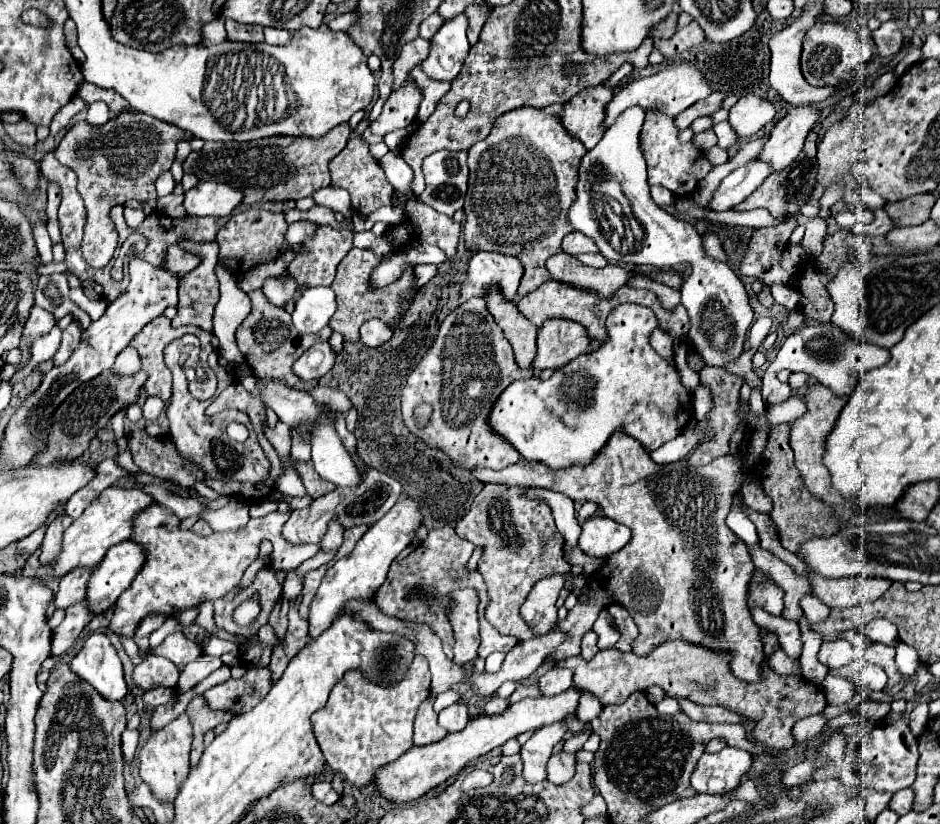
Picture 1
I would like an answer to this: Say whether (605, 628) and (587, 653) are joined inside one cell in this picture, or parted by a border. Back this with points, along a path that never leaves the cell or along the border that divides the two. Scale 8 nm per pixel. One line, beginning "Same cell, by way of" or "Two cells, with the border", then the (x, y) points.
Two cells, with the border (593, 631), (596, 632), (596, 634), (598, 635), (597, 645), (599, 650)

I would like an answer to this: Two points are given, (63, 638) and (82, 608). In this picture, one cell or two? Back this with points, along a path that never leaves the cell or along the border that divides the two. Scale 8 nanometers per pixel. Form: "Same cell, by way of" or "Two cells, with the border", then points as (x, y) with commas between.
Same cell, by way of (63, 634), (74, 621)

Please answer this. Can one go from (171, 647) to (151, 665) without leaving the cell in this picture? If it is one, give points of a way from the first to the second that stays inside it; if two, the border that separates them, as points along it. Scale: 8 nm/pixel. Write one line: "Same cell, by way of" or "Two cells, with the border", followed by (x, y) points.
Two cells, with the border (151, 655), (158, 655), (167, 658), (170, 662), (173, 662), (179, 668), (180, 672)

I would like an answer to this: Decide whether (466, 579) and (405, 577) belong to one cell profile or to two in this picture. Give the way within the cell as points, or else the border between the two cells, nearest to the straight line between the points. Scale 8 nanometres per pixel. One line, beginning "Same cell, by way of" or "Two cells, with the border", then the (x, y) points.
Same cell, by way of (435, 583)

